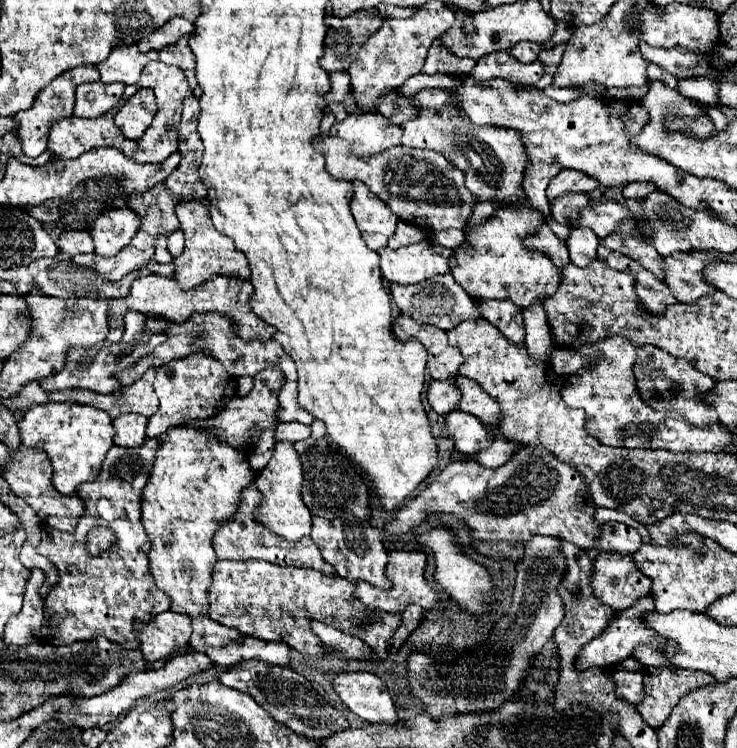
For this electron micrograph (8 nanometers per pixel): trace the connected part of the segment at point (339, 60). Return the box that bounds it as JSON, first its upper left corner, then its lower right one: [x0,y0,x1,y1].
[321,9,383,71]

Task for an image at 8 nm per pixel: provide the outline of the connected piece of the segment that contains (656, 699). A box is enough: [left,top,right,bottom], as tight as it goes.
[639,667,715,729]

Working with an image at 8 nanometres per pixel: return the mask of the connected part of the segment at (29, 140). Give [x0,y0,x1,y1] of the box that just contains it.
[13,67,99,157]

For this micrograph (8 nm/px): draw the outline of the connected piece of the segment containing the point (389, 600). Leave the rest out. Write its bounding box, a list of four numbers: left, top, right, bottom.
[355,549,439,613]

